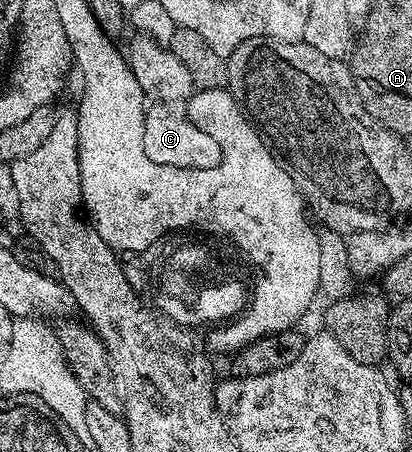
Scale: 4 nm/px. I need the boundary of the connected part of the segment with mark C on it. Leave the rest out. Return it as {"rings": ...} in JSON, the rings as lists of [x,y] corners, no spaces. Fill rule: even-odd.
{"rings":[[[134,35],[127,47],[127,59],[139,86],[145,92],[145,125],[143,150],[151,162],[176,168],[213,168],[221,163],[220,151],[211,149],[211,141],[191,122],[189,99],[195,85],[187,66],[173,53],[172,47],[163,45],[149,36]]]}

